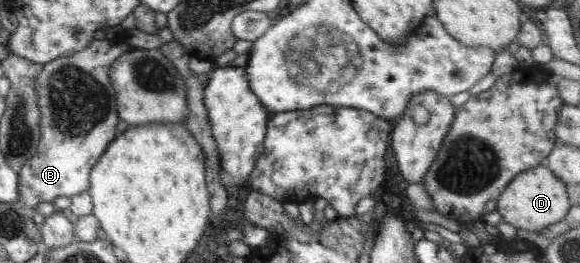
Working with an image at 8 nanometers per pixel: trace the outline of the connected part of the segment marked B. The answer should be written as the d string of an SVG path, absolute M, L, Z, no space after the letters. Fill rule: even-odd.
M94 39L78 53L43 64L35 79L41 140L36 155L17 173L20 202L34 209L43 202L54 203L60 196L72 198L88 191L93 165L118 135L117 93L109 71L112 62L130 49L132 46L116 39Z

